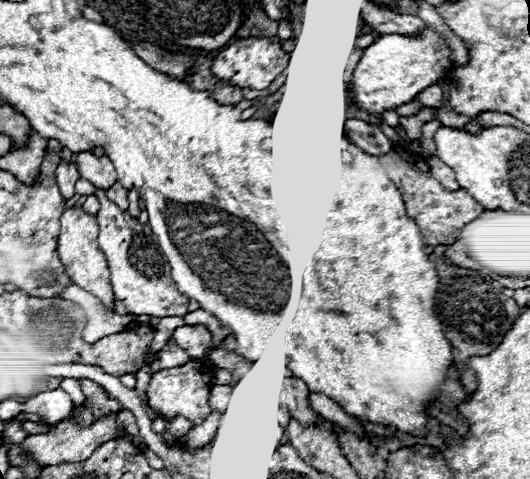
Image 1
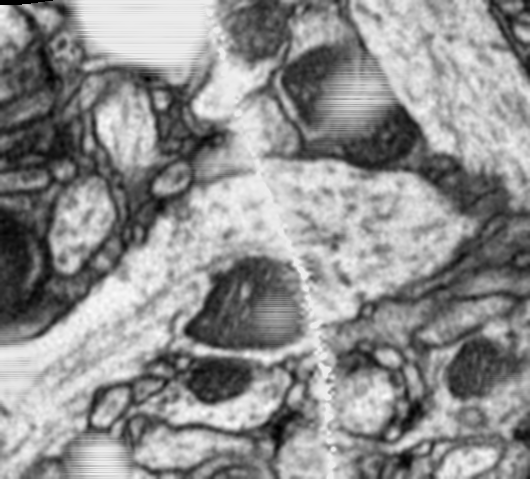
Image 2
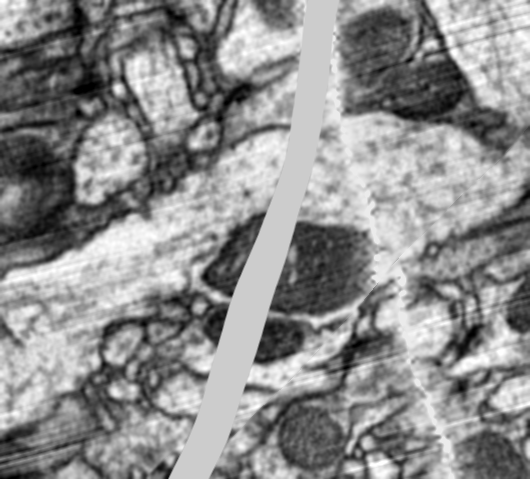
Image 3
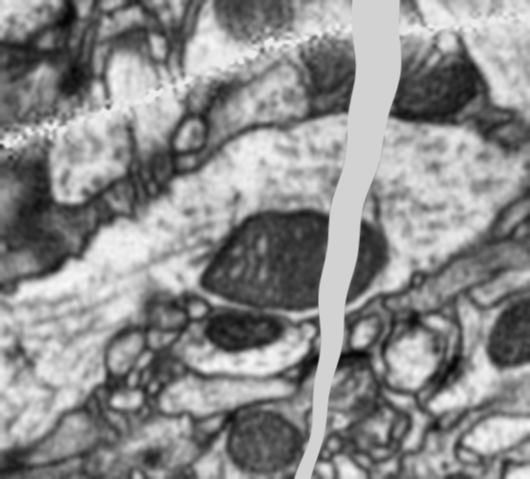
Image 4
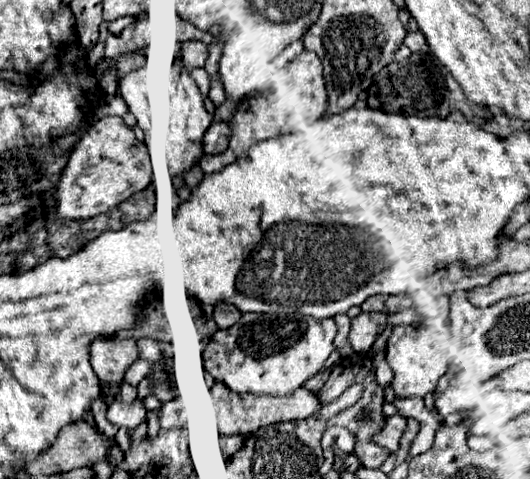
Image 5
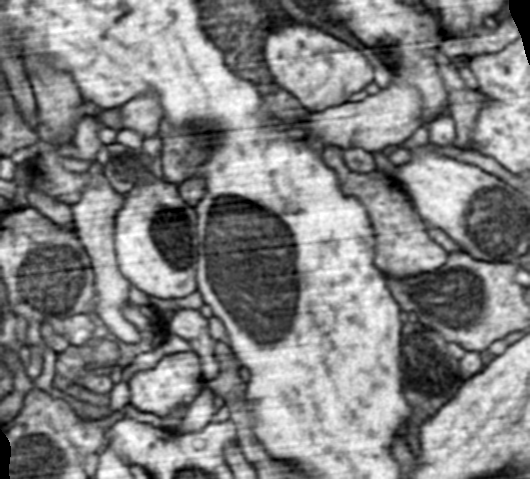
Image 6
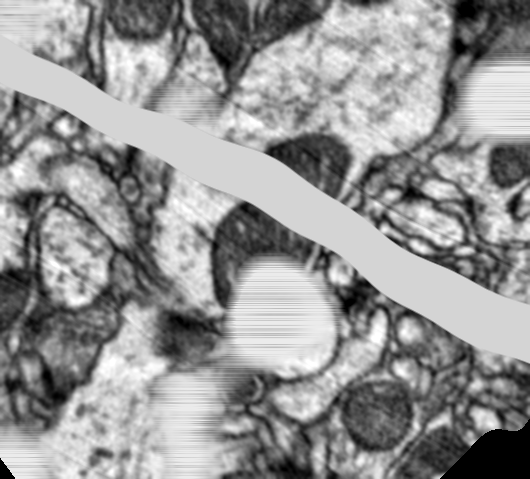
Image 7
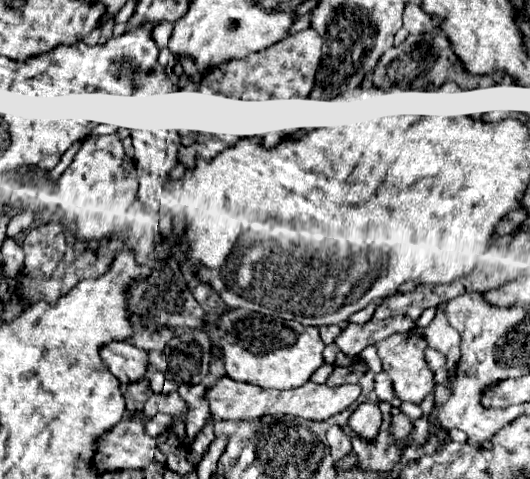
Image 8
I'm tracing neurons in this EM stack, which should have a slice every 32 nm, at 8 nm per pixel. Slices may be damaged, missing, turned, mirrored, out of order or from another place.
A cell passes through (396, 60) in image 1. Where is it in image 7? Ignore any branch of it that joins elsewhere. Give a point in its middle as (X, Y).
(81, 178)

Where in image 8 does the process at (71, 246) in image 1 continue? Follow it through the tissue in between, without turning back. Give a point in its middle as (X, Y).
(314, 402)

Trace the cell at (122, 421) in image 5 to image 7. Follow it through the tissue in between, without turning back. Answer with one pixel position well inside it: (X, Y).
(235, 425)

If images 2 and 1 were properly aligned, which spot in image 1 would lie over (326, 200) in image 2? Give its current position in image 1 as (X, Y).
(377, 282)

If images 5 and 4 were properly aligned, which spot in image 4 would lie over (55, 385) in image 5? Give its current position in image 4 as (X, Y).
(69, 378)

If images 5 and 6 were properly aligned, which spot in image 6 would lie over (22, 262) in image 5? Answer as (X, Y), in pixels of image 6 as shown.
(214, 24)

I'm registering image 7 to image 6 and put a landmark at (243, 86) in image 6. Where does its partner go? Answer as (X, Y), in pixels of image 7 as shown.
(123, 314)

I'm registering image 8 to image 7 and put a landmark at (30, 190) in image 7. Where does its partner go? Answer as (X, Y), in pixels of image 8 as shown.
(102, 83)

